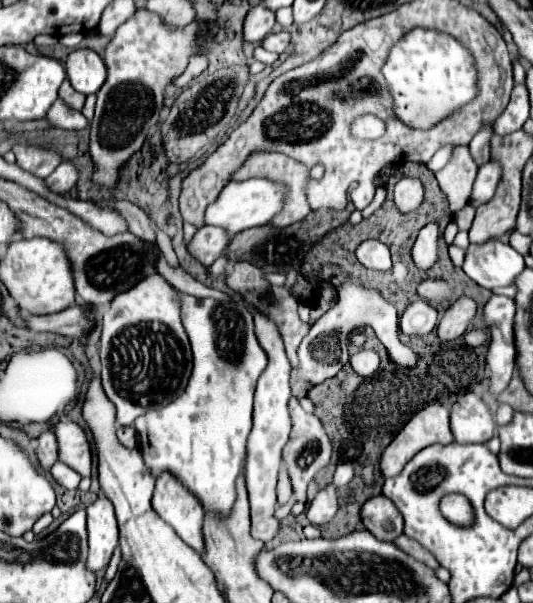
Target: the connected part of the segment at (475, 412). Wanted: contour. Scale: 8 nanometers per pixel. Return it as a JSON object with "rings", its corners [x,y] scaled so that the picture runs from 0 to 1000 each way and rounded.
{"rings":[[[872,653],[846,677],[846,710],[861,736],[917,733],[929,720],[929,693],[917,673],[891,653]]]}

